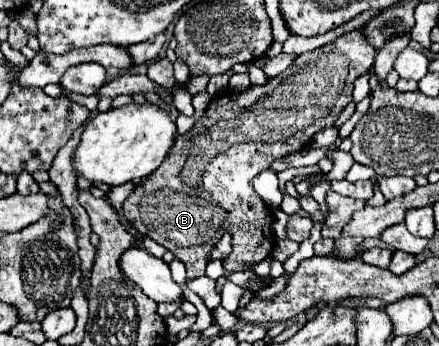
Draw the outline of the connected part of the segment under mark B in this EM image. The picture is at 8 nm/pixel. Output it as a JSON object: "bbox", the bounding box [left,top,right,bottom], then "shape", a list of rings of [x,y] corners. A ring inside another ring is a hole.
{"bbox":[122,28,376,280],"shape":[[[358,28],[338,36],[326,46],[298,56],[288,72],[270,78],[264,86],[250,86],[244,92],[226,90],[214,96],[204,116],[186,134],[180,134],[176,138],[176,146],[172,148],[166,162],[134,188],[134,192],[124,202],[122,214],[142,236],[152,238],[154,242],[170,250],[186,266],[188,280],[204,276],[204,268],[210,258],[208,254],[224,234],[232,234],[234,246],[232,254],[224,262],[224,268],[228,272],[246,270],[248,266],[262,262],[274,246],[274,214],[270,206],[264,204],[254,192],[252,178],[266,170],[272,160],[304,150],[318,130],[334,126],[340,112],[346,108],[348,102],[352,102],[354,80],[370,70],[370,66],[374,64],[374,56],[376,48],[372,48],[372,44],[368,46],[368,40],[364,40],[364,32],[360,32]]]}

